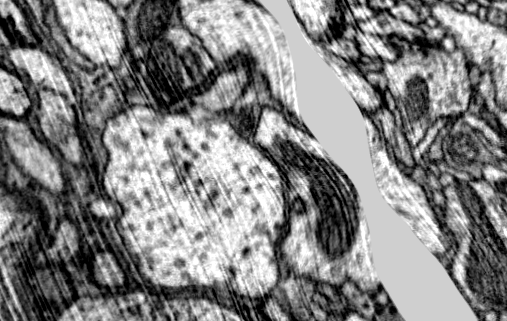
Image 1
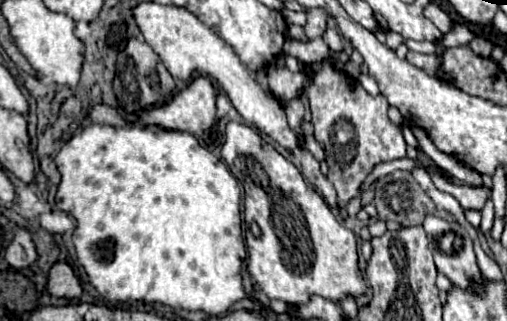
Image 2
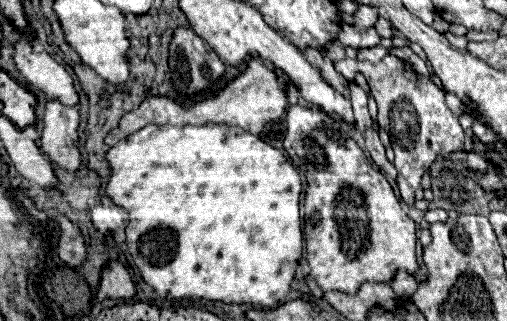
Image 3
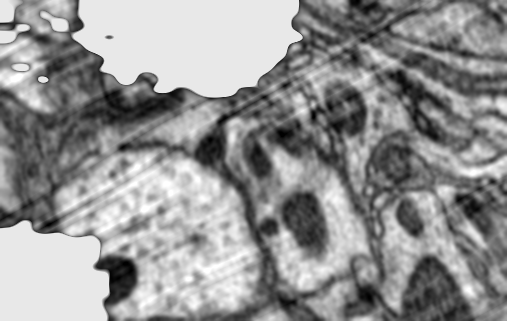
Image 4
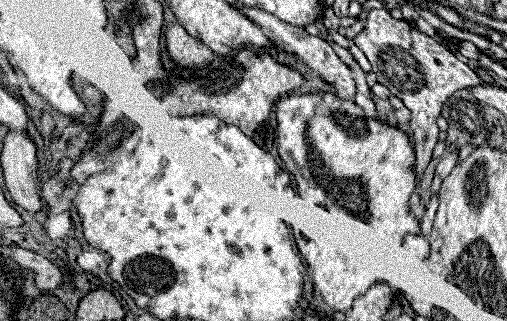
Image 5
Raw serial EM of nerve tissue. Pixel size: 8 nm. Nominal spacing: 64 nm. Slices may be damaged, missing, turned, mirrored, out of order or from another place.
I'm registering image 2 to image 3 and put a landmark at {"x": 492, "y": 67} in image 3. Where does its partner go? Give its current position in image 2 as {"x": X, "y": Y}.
{"x": 431, "y": 77}

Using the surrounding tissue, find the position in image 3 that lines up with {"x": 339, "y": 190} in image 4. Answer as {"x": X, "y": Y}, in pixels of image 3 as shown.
{"x": 390, "y": 196}

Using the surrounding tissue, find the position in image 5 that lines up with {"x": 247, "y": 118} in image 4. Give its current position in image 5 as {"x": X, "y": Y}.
{"x": 302, "y": 102}

